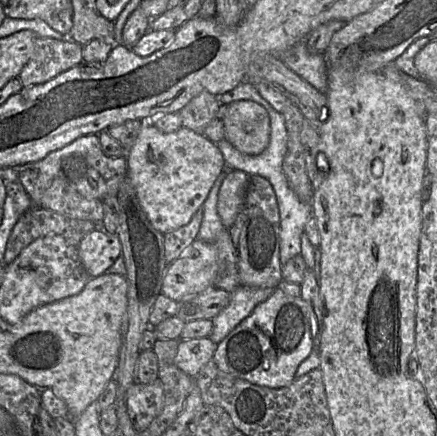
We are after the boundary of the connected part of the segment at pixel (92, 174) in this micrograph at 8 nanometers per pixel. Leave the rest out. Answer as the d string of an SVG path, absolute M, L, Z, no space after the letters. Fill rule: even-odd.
M90 134L49 153L42 160L17 168L17 175L19 183L26 190L34 206L54 211L45 207L43 203L51 199L61 199L64 195L81 195L99 200L110 195L117 196L119 187L127 175L127 157L107 156L101 147L99 135Z

